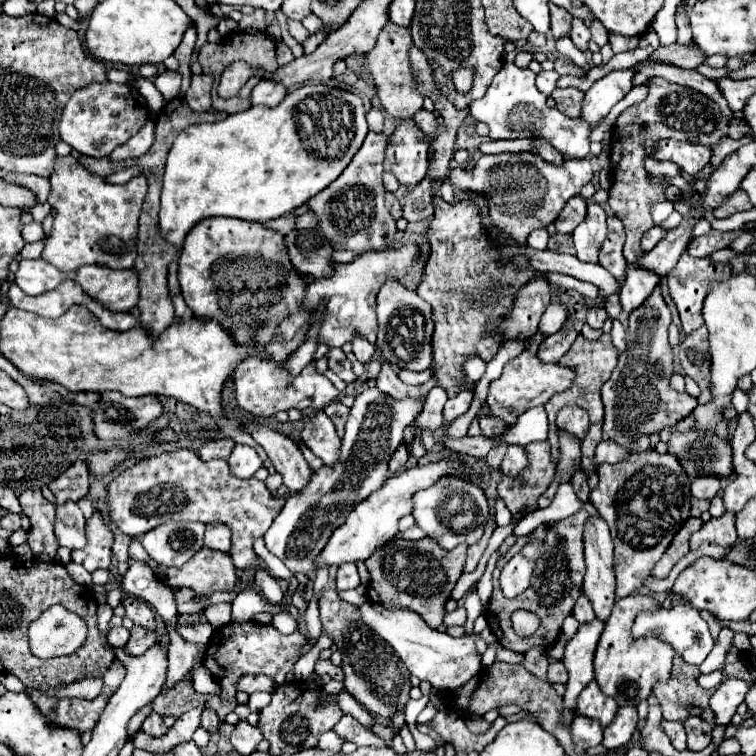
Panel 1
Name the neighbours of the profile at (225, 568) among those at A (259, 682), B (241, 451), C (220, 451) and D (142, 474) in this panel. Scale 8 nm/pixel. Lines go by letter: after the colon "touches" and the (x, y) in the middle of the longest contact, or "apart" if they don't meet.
A: apart
B: apart
C: apart
D: touches (233, 562)

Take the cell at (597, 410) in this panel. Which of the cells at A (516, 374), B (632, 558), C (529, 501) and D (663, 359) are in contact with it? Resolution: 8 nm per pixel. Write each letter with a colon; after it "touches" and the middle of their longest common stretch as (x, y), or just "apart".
A: touches (571, 383)
B: touches (598, 479)
C: touches (550, 453)
D: touches (601, 397)

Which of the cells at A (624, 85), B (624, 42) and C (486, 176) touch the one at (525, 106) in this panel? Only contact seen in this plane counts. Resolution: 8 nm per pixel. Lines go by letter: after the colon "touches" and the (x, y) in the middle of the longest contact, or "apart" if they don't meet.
A: touches (587, 122)
B: apart
C: touches (575, 158)

